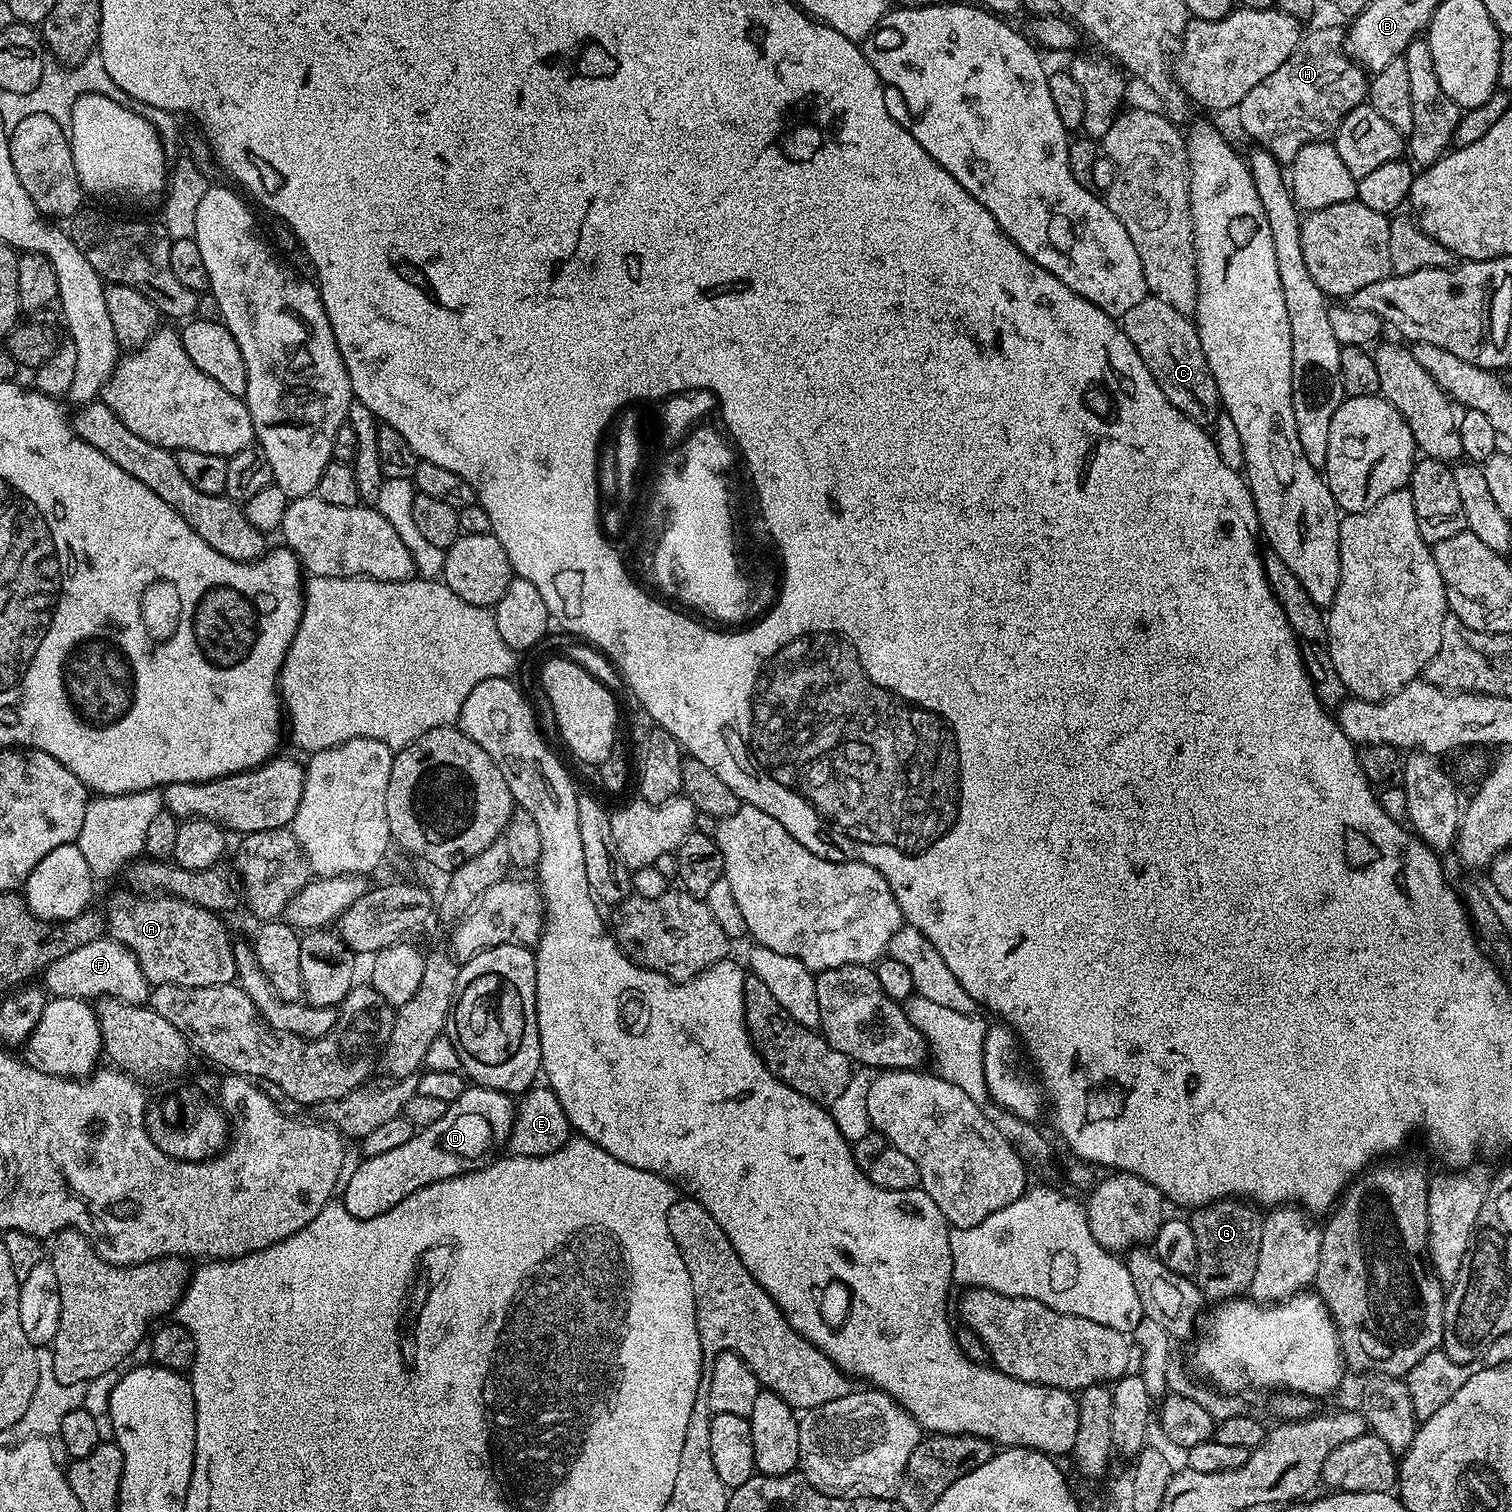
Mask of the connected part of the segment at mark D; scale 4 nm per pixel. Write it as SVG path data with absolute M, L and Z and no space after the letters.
M479 1086L465 1087L455 1102L448 1105L448 1109L438 1122L428 1128L421 1128L403 1146L389 1150L387 1154L378 1154L361 1159L361 1164L352 1172L352 1177L345 1179L342 1184L344 1197L342 1203L353 1220L379 1220L389 1212L402 1198L414 1194L414 1190L422 1190L434 1182L442 1182L446 1178L460 1176L463 1172L475 1172L483 1168L497 1155L499 1148L503 1149L508 1142L508 1135L512 1129L514 1115L514 1100L509 1093L499 1092L493 1088Z

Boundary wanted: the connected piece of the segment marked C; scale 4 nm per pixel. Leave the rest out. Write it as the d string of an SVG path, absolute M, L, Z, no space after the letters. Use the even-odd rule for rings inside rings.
M1149 294L1142 302L1138 302L1138 306L1126 310L1126 314L1122 317L1122 327L1130 342L1134 342L1134 350L1138 350L1142 362L1146 362L1154 382L1158 382L1162 394L1166 394L1166 398L1174 407L1182 410L1182 414L1186 414L1194 423L1201 426L1211 425L1216 417L1221 415L1222 405L1218 386L1214 382L1214 374L1210 374L1206 354L1202 354L1202 342L1196 333L1195 323L1189 317L1178 314L1174 306L1166 306L1166 302Z

